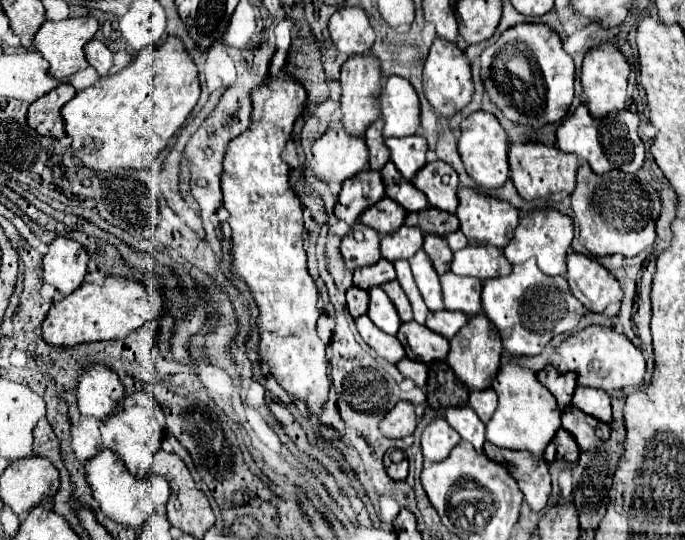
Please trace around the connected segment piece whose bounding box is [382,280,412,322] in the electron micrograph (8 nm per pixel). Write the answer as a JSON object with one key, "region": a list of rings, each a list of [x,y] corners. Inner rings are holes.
{"region":[[[392,280],[392,282],[386,282],[382,284],[382,290],[388,294],[388,298],[394,302],[398,314],[400,314],[400,320],[402,322],[410,322],[412,320],[412,308],[410,308],[410,302],[406,298],[406,294],[402,292],[402,286],[398,284],[398,280]]]}

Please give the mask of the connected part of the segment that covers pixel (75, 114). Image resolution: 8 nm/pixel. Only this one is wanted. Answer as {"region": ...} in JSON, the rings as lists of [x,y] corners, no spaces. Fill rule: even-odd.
{"region":[[[168,36],[162,46],[152,44],[142,48],[120,72],[104,76],[90,88],[74,94],[74,86],[62,82],[58,88],[40,96],[28,108],[28,124],[44,136],[62,138],[68,134],[72,138],[74,156],[98,172],[120,166],[144,170],[186,122],[198,102],[200,82],[196,64],[180,38]]]}

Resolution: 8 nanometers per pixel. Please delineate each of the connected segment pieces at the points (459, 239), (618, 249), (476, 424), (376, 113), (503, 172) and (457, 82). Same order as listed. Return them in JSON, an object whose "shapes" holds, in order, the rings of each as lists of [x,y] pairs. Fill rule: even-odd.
{"shapes":[[[[456,230],[456,232],[448,234],[448,236],[446,236],[446,240],[448,240],[448,246],[450,246],[454,252],[456,252],[456,250],[460,250],[460,248],[464,248],[464,246],[468,244],[466,236],[464,236],[460,230]]],[[[586,162],[580,164],[576,176],[576,188],[572,192],[572,208],[578,218],[580,234],[584,236],[586,250],[598,258],[608,254],[636,256],[656,240],[656,220],[662,204],[660,194],[652,184],[640,184],[632,174],[618,170],[606,174],[594,174]],[[626,226],[626,228],[620,228]]],[[[456,406],[456,408],[446,408],[444,418],[448,424],[464,438],[468,440],[478,452],[482,452],[484,446],[484,424],[478,418],[478,414],[470,406]]],[[[354,54],[342,66],[342,122],[350,134],[362,136],[366,128],[380,118],[380,90],[382,90],[382,76],[380,76],[380,62],[372,54]]],[[[478,110],[462,120],[458,154],[466,166],[466,172],[476,180],[478,186],[494,190],[508,180],[508,136],[494,114]]],[[[436,38],[430,46],[430,54],[424,64],[424,92],[428,102],[442,114],[442,116],[452,116],[458,110],[462,110],[472,94],[474,94],[474,84],[472,84],[472,74],[470,74],[470,62],[454,42]]]]}

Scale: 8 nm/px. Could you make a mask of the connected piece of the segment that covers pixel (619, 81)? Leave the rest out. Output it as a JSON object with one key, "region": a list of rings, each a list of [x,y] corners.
{"region":[[[604,42],[604,44],[588,50],[588,54],[584,56],[580,78],[582,78],[582,86],[584,86],[584,94],[586,94],[586,104],[592,112],[592,116],[606,116],[608,112],[626,108],[628,74],[630,74],[630,64],[622,56],[622,52],[616,46],[612,46],[610,42]]]}

